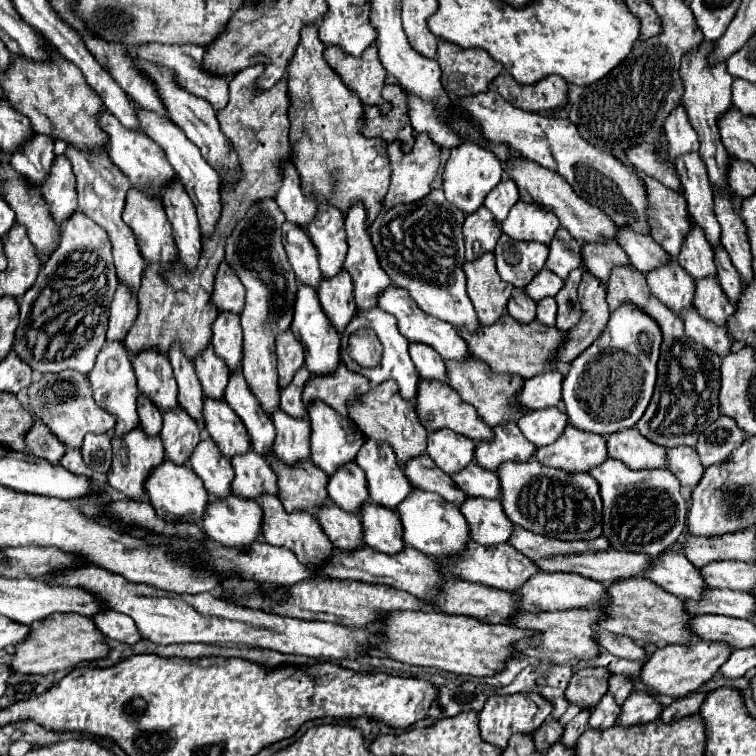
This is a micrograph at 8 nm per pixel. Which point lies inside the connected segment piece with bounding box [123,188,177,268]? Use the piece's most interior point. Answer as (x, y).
(147, 218)

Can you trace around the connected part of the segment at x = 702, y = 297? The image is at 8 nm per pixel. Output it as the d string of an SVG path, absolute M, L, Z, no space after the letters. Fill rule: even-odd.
M697 280L695 282L695 308L707 320L725 326L729 316L735 312L735 306L727 300L717 280Z

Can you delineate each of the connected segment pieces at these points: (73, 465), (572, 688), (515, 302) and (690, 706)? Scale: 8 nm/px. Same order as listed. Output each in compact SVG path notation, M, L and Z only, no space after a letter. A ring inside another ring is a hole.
M67 450L65 456L61 458L61 464L69 470L69 472L75 472L75 474L83 474L83 476L91 476L91 468L87 468L87 464L83 462L81 458L81 450Z
M607 668L577 670L567 688L567 700L581 708L593 708L607 692L607 680L611 672Z
M517 292L511 296L507 304L507 312L521 324L529 324L535 320L535 300L531 300L525 292Z
M693 692L689 696L683 696L683 698L677 698L671 706L667 706L661 714L661 720L663 722L673 722L673 720L679 720L683 716L691 716L691 714L697 714L701 704L705 700L705 692Z

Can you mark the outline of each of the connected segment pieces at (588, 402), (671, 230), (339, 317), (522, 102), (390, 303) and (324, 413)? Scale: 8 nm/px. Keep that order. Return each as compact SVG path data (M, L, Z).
M623 302L613 310L601 336L571 362L571 368L563 378L563 402L569 422L579 430L599 436L611 436L613 432L633 428L655 390L661 342L663 334L659 332L659 324L641 308Z
M639 172L639 176L647 188L649 234L669 256L677 256L683 246L683 238L691 228L685 196L665 188L661 182L643 172Z
M347 270L339 272L339 276L333 276L331 280L319 282L319 300L329 316L331 324L337 328L339 334L343 334L345 326L355 314L355 298L353 298L353 284L351 276L347 276Z
M503 72L493 80L493 88L515 108L527 112L547 112L567 104L567 82L561 76L547 76L539 84L525 86Z
M391 284L391 288L387 288L387 292L383 292L383 296L379 296L379 308L383 308L385 312L389 312L389 314L393 314L393 316L397 318L399 332L401 332L407 340L411 340L411 342L423 342L423 344L433 346L433 348L441 354L443 360L463 360L463 358L471 356L469 350L467 350L465 340L457 334L457 330L455 330L451 324L447 324L447 322L443 322L443 320L435 318L435 316L425 314L425 312L411 300L411 296L407 296L407 292L403 292L403 288Z
M315 400L315 404L307 404L307 416L311 422L311 462L319 466L325 474L333 474L345 462L355 460L361 444L365 442L363 432L355 428L355 424L347 416L339 416L331 406Z

